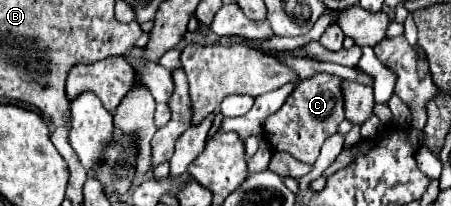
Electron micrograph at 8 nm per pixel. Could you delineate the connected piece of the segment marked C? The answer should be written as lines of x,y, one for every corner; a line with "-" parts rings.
315,74
307,80
301,80
301,84
295,86
285,104
273,116
269,116
269,120
265,122
263,138
271,144
273,150
287,152
307,164
315,164
321,144
331,134
335,134
341,120
345,120
341,78
331,74

